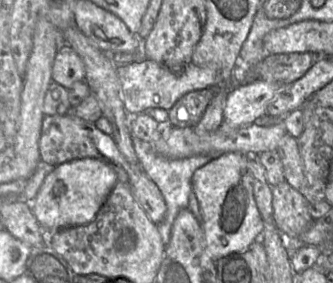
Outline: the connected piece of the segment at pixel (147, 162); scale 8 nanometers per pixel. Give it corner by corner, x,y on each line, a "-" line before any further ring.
131,134
131,138
134,151
141,168
156,184
166,203
167,211
165,217
159,224
157,224
157,228
163,244
167,246
170,241
173,223
180,210
189,208
200,225
202,225
203,220
199,208
199,203
196,195
192,191
192,177
197,169
201,168
214,158
211,158
211,156
207,155
197,155
188,158
170,159
157,153
153,148
153,144
141,141
133,134

